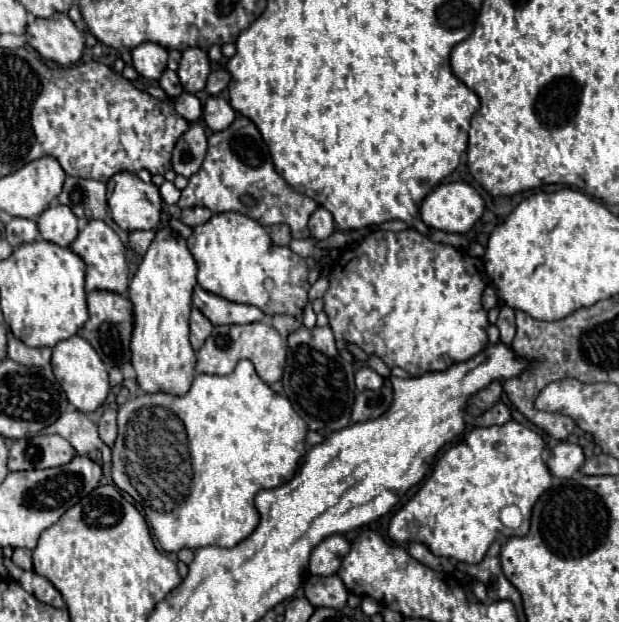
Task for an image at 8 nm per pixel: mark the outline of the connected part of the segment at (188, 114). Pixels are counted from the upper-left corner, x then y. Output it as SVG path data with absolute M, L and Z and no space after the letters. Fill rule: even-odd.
M183 92L181 96L175 98L175 110L177 114L181 114L187 122L197 122L201 118L201 104L197 100L197 96Z

